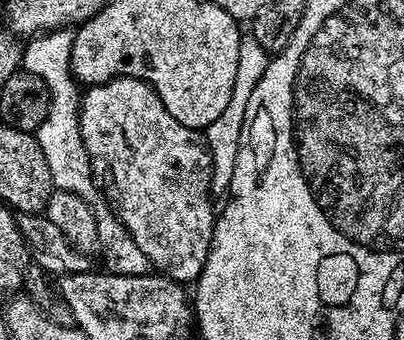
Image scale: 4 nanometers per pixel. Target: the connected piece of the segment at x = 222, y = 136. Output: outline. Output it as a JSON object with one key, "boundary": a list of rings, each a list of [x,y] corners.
{"boundary":[[[252,32],[242,37],[239,44],[239,64],[235,68],[235,84],[231,88],[231,101],[228,102],[227,108],[223,108],[219,120],[211,120],[211,124],[203,131],[211,156],[209,193],[214,196],[228,195],[231,176],[235,172],[235,156],[239,156],[239,140],[243,132],[243,116],[247,116],[247,100],[251,100],[251,92],[255,92],[255,84],[259,84],[263,72],[267,72],[270,57],[271,55],[263,48],[263,44],[255,40]]]}

